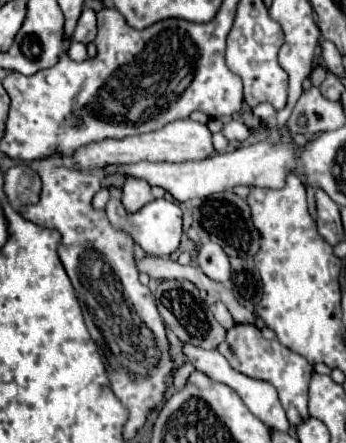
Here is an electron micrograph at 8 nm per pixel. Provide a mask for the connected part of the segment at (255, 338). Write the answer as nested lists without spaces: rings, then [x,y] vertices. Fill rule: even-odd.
[[[253,324],[233,326],[227,332],[225,342],[217,350],[229,360],[229,364],[235,370],[239,370],[239,372],[243,372],[251,378],[267,380],[277,388],[279,400],[285,406],[285,412],[287,412],[287,418],[289,418],[291,426],[299,426],[301,422],[307,420],[307,416],[309,416],[309,412],[307,412],[307,390],[309,390],[309,380],[311,380],[313,366],[305,358],[291,352],[289,348],[283,348],[279,342],[265,340],[261,336],[259,328],[253,326]],[[229,350],[233,350],[233,352],[229,352]]]

